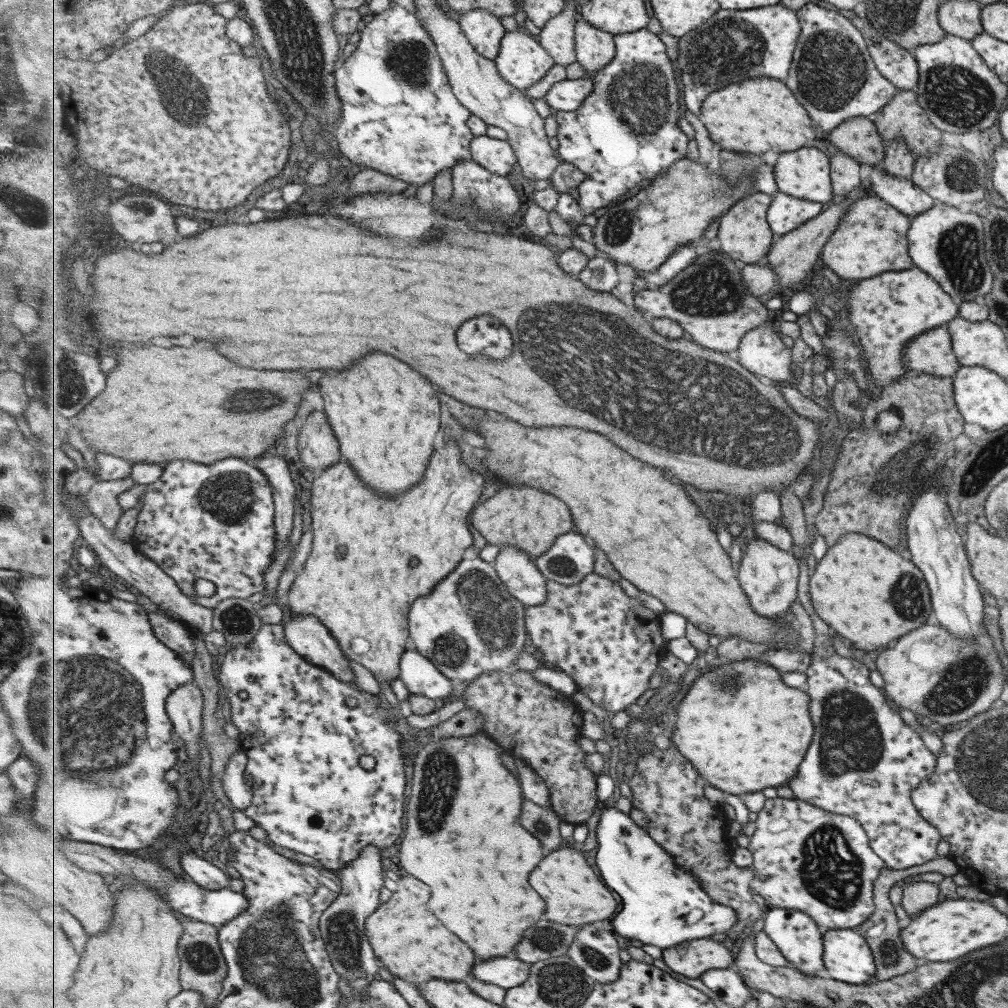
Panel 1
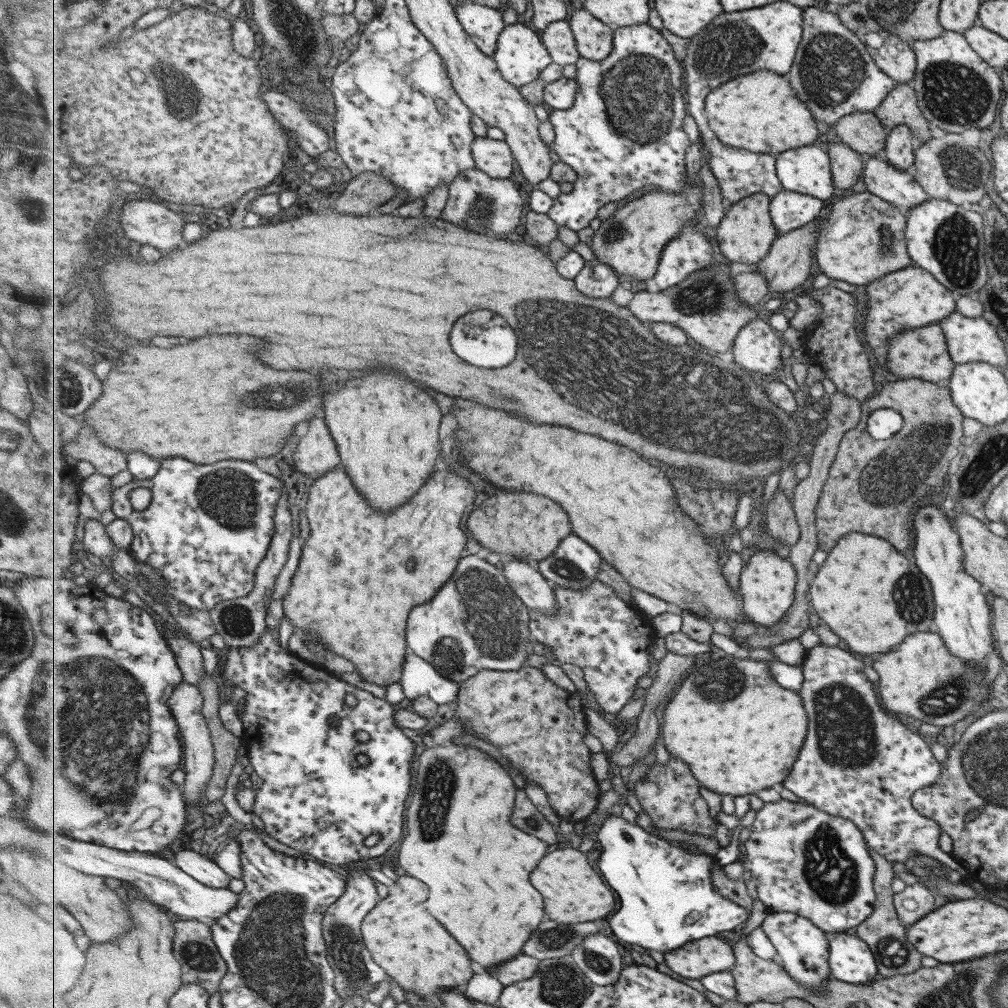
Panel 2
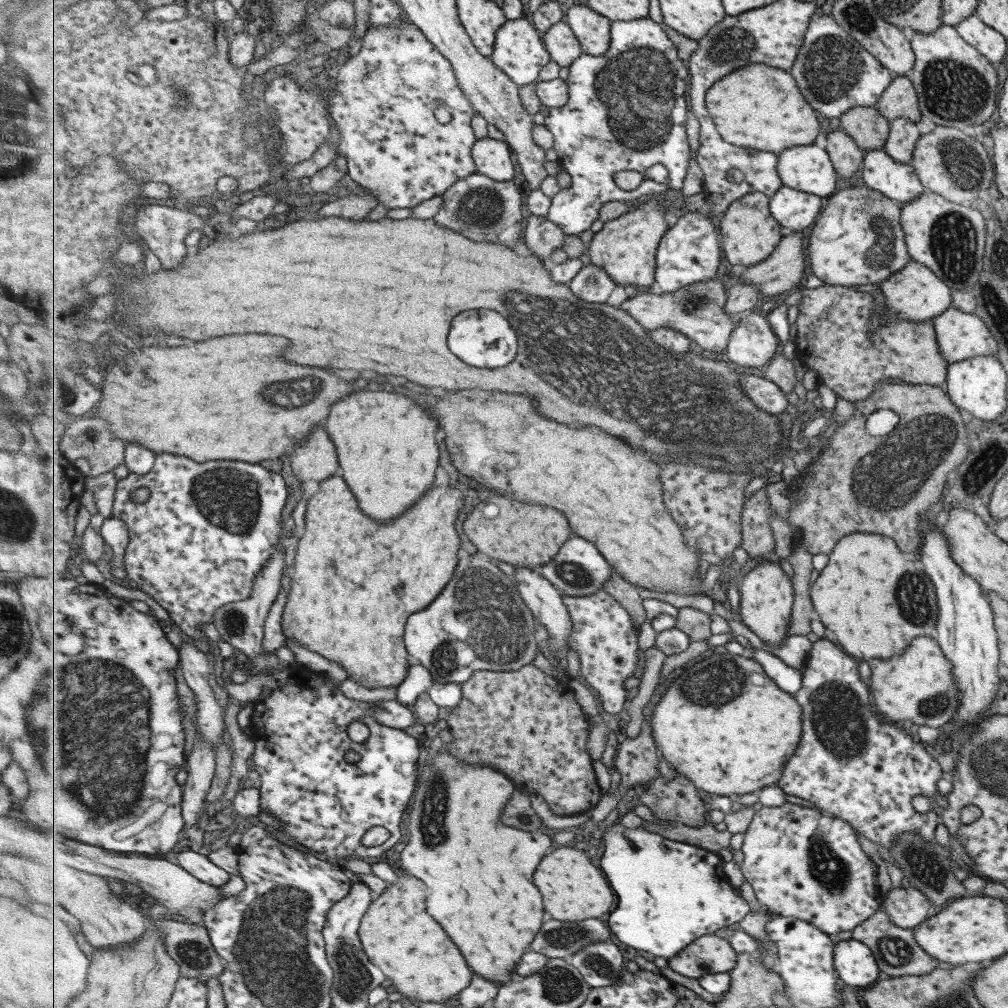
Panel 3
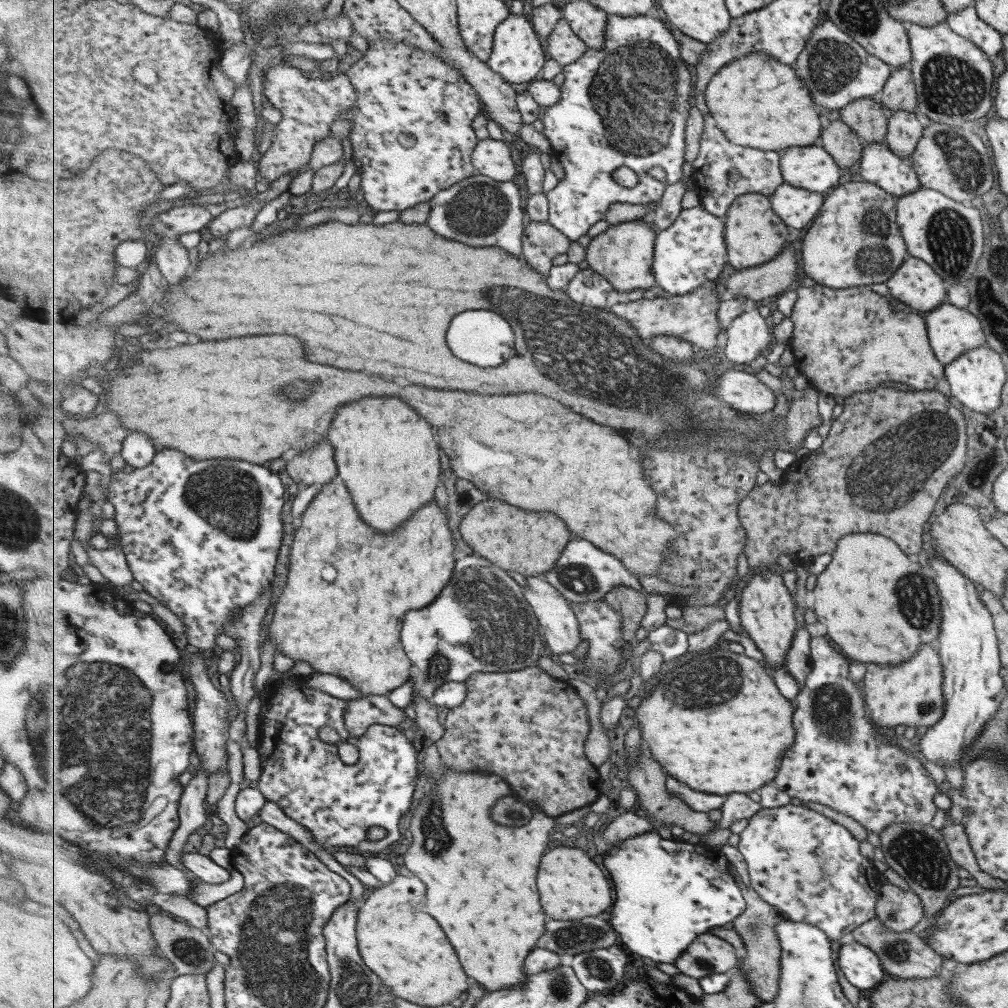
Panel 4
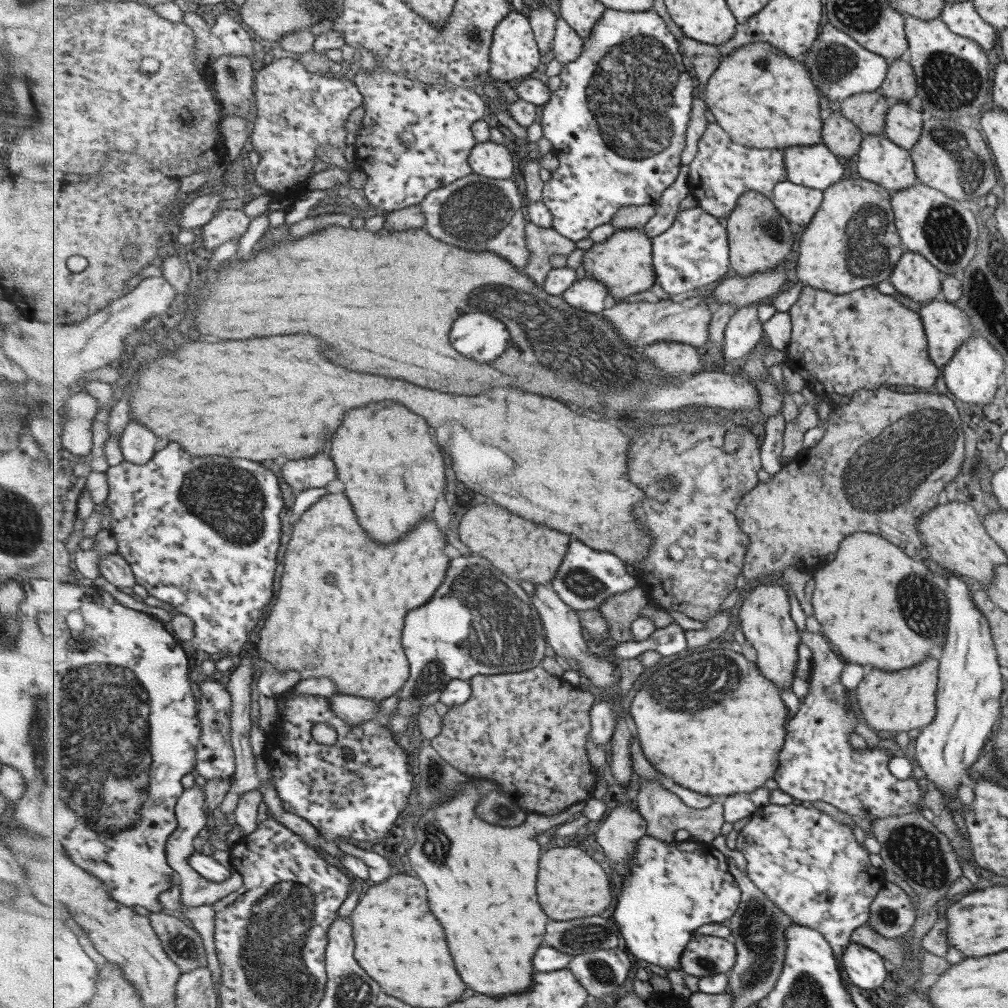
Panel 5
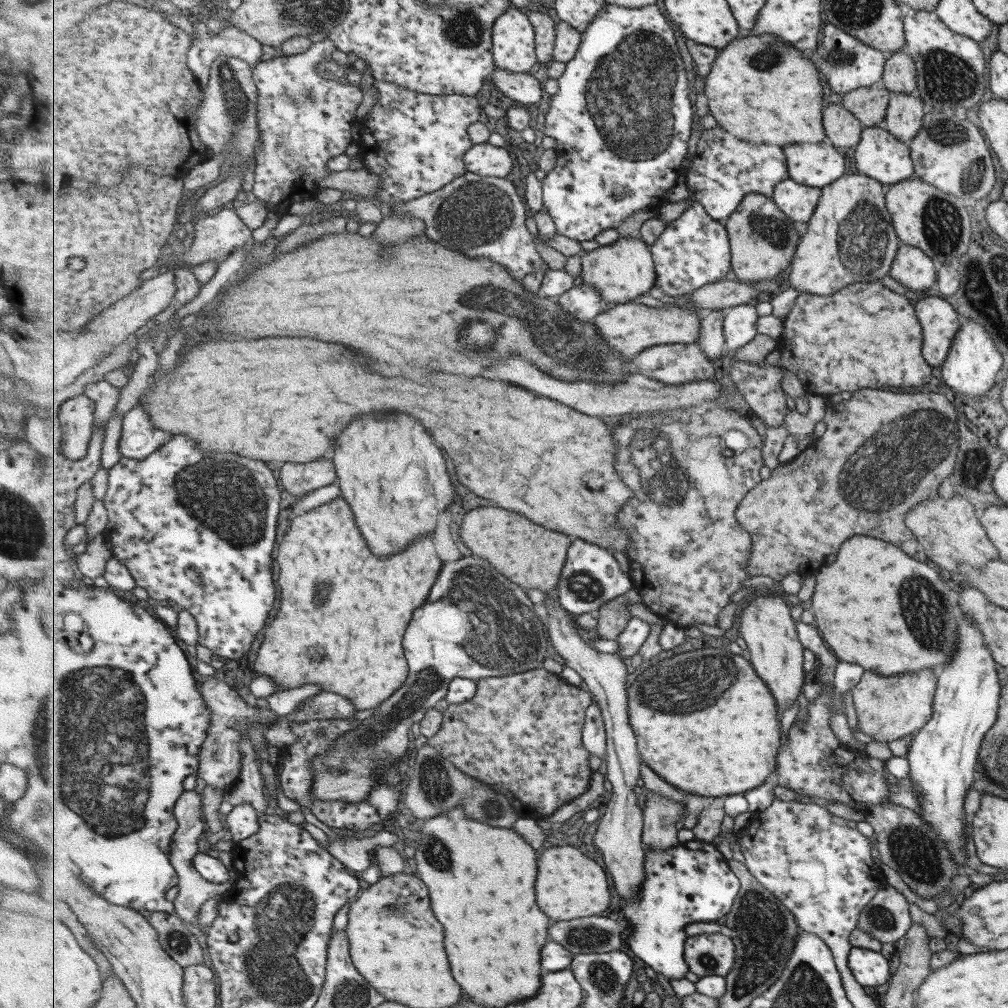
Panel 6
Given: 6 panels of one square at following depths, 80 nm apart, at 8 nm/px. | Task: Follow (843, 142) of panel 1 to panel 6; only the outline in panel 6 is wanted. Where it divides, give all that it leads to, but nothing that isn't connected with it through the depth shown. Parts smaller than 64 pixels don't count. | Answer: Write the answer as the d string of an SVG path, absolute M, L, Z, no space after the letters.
M880 84L862 86L843 94L842 106L845 106L861 126L880 126L892 93Z

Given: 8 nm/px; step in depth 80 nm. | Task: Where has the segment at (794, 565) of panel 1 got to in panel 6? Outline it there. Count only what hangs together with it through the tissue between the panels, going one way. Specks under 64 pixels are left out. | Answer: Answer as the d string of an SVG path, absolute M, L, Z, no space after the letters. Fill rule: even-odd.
M773 590L753 599L742 611L740 636L750 652L750 661L759 678L769 686L778 700L780 714L797 704L805 682L805 646L798 636L798 626L791 614L792 599ZM766 593L766 595L765 595Z

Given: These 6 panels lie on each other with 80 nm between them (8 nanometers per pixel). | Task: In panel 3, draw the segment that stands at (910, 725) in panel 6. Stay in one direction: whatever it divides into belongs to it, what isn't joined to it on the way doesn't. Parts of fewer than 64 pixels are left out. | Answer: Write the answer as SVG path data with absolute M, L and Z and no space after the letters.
M917 636L911 640L911 646L907 646L905 654L887 660L872 658L866 663L871 669L870 696L880 720L896 725L910 720L918 726L938 728L954 717L958 707L958 690L955 690L955 682L951 678L952 666L941 654L933 637Z

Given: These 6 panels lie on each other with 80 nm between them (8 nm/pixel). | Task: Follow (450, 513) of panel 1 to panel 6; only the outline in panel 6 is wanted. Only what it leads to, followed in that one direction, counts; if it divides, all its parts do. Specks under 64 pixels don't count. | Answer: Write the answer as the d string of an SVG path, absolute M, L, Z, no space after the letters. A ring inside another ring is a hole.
M325 456L315 462L281 464L280 480L287 492L299 498L303 495L329 486L338 478L338 471L331 456ZM341 496L335 500L318 506L312 511L304 514L294 515L292 517L292 524L287 534L284 536L281 545L277 549L275 562L280 568L278 576L278 584L280 586L281 605L278 608L273 622L269 622L263 630L263 641L258 651L257 658L253 665L256 672L263 676L271 676L279 688L279 692L303 686L304 684L313 684L321 687L324 692L337 693L346 696L349 701L354 704L354 707L359 710L369 710L378 708L388 698L398 693L404 685L410 674L410 664L406 658L406 650L404 647L403 636L405 636L409 620L413 616L413 610L421 608L426 604L432 588L438 582L442 568L444 567L444 560L441 560L435 552L435 542L433 536L419 536L407 550L381 558L377 554L373 554L371 546L365 542L363 534L359 532L357 524L355 524L355 516L353 516L353 509L351 505Z

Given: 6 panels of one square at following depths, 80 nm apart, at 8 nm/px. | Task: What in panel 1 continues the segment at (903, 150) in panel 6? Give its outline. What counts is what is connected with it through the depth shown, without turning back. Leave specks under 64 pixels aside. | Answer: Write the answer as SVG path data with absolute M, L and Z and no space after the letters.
M875 166L870 167L868 177L871 178L871 190L875 192L875 197L883 200L888 206L910 218L933 206L934 201L928 194L909 179L891 177L883 170L874 170Z

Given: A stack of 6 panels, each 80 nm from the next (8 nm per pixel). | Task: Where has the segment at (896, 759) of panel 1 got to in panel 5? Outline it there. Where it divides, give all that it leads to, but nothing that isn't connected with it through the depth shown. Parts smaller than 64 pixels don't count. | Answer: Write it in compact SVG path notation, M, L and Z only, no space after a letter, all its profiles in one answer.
M805 630L803 631L802 641L811 648L812 653L811 690L809 690L807 696L800 699L801 706L799 710L792 719L789 719L791 720L791 726L789 726L789 734L787 734L787 746L783 748L783 754L781 754L779 774L775 774L778 788L803 803L820 800L831 804L841 812L846 812L851 816L859 816L861 820L869 820L870 823L878 818L901 816L908 812L914 812L916 804L924 805L922 804L923 784L919 784L919 780L913 776L909 776L905 780L895 778L887 770L887 763L891 757L887 756L885 752L869 747L857 750L849 744L847 735L853 732L859 712L857 712L852 693L847 692L839 682L839 675L841 675L844 667L843 662L829 650L823 636Z

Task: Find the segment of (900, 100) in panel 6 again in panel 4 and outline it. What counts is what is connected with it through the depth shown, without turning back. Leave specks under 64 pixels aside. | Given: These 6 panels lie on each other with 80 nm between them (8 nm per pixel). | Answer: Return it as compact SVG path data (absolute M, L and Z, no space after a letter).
M896 110L887 112L887 128L883 142L895 157L908 158L921 137L923 127L914 112Z

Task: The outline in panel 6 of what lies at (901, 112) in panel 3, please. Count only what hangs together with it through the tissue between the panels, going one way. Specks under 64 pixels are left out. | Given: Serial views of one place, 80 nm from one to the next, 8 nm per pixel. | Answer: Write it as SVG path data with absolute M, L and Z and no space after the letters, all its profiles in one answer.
M902 49L886 55L880 85L892 94L912 94L916 90L916 70Z

